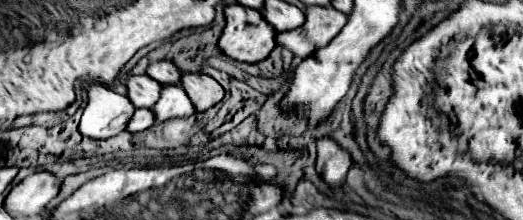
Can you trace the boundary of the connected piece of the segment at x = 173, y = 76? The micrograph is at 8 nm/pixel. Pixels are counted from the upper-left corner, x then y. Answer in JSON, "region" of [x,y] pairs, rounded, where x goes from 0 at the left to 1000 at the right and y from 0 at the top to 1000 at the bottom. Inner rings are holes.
{"region":[[[325,277],[287,286],[279,341],[291,350],[294,368],[302,368],[306,386],[344,386],[344,323]]]}

